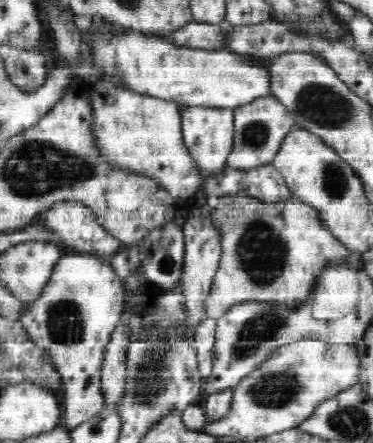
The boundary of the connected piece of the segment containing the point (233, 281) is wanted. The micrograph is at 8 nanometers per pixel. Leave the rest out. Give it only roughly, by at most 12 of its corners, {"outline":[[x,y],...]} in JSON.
{"outline":[[297,199],[213,200],[222,254],[203,299],[299,306],[350,253]]}

